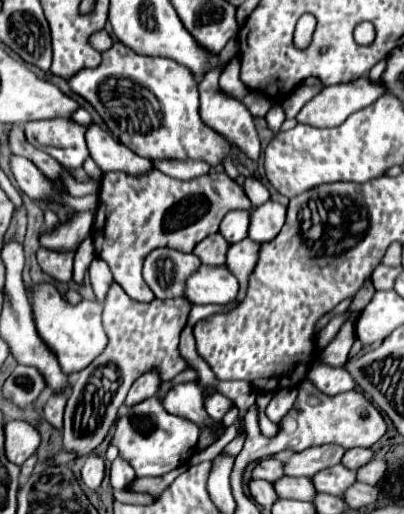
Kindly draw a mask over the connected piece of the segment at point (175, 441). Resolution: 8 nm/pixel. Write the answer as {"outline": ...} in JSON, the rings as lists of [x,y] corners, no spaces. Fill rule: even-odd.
{"outline":[[[151,397],[149,401],[141,401],[133,407],[123,405],[111,443],[119,449],[119,455],[131,463],[137,477],[157,477],[185,465],[195,453],[197,441],[199,429],[195,423],[167,413],[159,399]]]}

